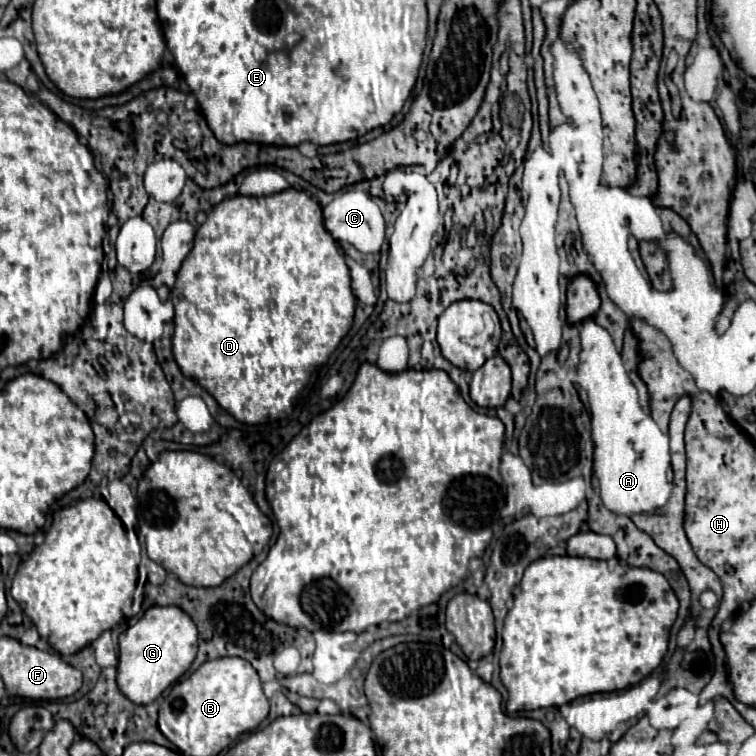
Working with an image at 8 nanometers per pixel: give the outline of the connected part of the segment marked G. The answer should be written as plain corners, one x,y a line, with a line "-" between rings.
150,607
136,625
128,627
118,637
118,677
116,677
118,689
132,703
148,705
156,697
160,697
166,687
176,683
188,671
190,663
196,657
196,651
198,651
198,631
196,631
196,625
192,623
192,619
188,615
184,615
184,611
180,611
178,607

